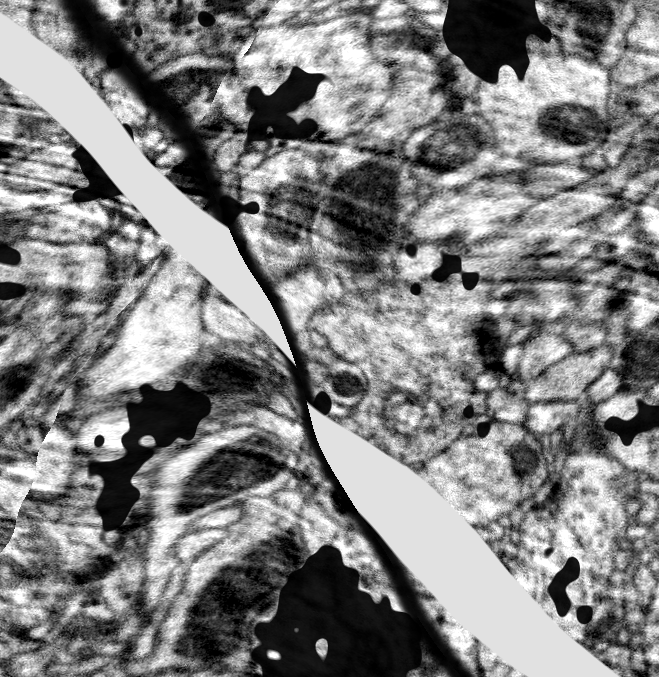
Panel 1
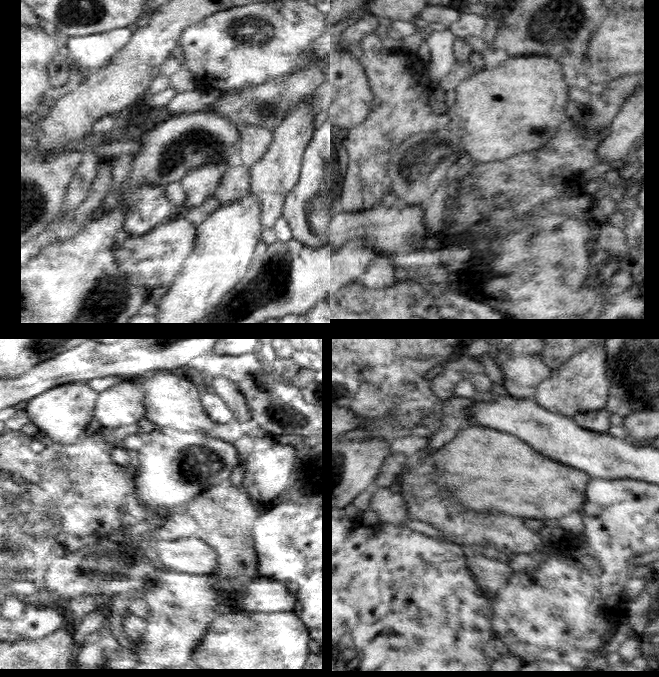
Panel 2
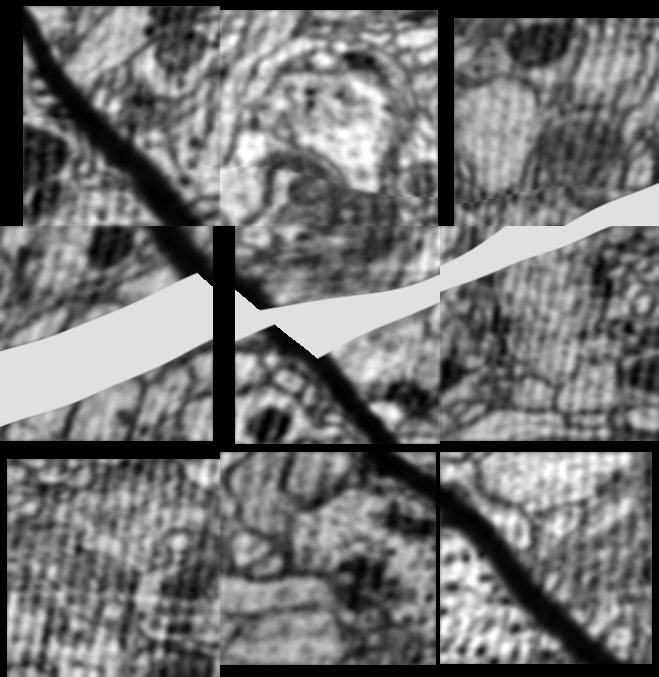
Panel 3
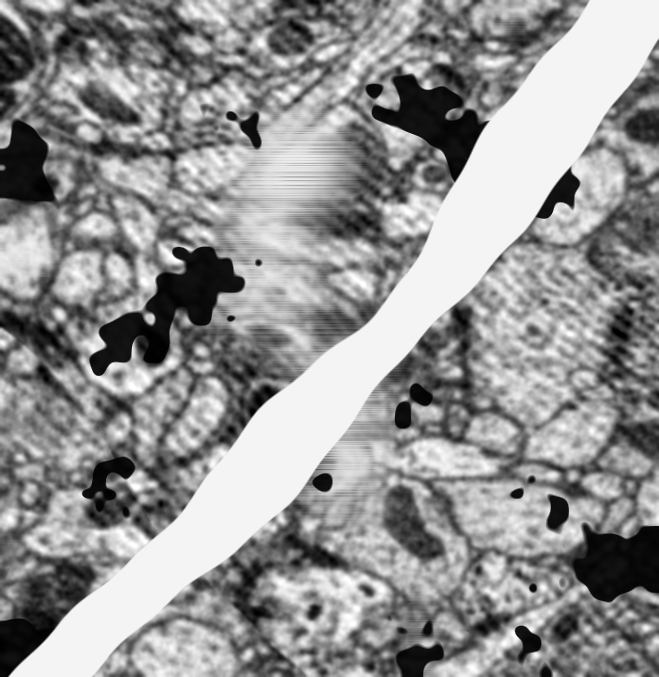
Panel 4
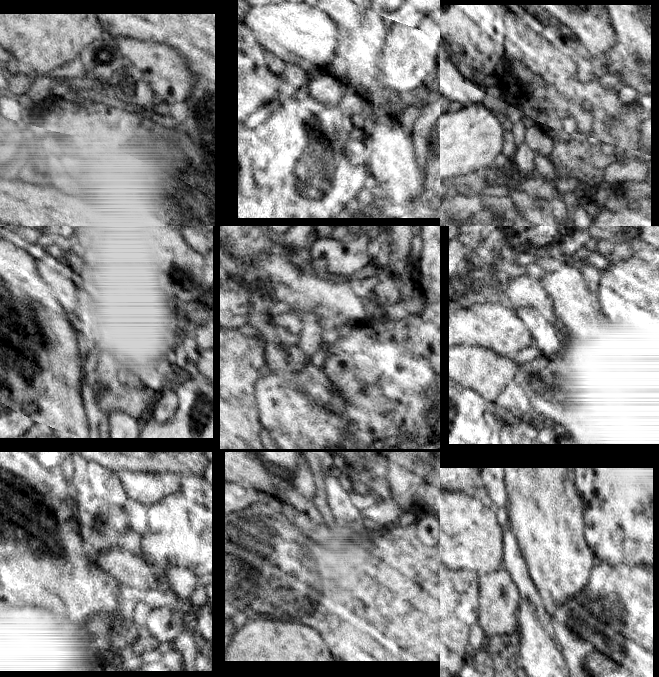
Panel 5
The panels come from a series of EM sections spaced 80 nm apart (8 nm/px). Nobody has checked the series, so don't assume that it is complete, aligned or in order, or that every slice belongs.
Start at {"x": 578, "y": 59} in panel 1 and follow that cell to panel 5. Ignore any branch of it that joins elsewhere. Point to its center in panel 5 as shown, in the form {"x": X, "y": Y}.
{"x": 42, "y": 26}

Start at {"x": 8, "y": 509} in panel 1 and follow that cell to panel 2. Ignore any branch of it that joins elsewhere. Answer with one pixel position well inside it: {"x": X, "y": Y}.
{"x": 63, "y": 409}

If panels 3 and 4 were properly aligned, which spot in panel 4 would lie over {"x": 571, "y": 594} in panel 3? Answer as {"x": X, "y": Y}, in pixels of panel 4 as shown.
{"x": 483, "y": 637}

